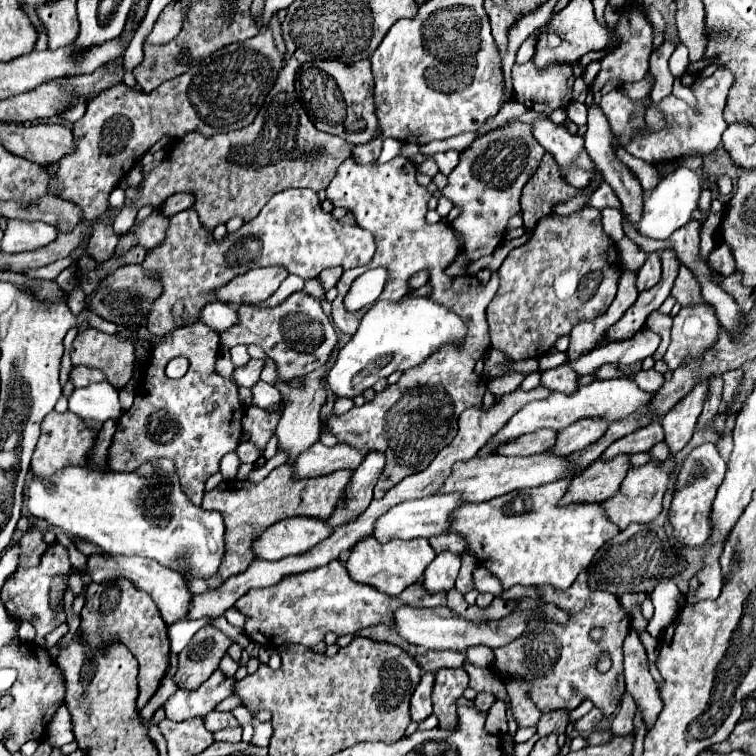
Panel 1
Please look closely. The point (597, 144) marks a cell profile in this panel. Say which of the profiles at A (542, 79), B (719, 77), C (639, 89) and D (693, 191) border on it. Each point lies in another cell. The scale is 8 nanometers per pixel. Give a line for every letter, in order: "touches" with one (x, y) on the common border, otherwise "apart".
A: apart
B: touches (610, 125)
C: apart
D: touches (641, 210)

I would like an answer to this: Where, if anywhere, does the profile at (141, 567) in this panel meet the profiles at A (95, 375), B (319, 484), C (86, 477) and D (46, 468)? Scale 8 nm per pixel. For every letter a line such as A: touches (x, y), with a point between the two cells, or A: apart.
A: apart
B: touches (186, 583)
C: touches (144, 557)
D: apart

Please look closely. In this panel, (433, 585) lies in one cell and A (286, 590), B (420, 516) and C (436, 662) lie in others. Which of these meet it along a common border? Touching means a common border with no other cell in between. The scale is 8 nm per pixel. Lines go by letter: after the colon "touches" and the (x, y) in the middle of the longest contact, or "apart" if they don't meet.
A: touches (428, 592)
B: apart
C: apart

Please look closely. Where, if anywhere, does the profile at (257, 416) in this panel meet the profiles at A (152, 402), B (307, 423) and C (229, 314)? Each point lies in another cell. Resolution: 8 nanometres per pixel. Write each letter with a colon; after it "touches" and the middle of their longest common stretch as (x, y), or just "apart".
A: touches (241, 420)
B: touches (277, 423)
C: apart

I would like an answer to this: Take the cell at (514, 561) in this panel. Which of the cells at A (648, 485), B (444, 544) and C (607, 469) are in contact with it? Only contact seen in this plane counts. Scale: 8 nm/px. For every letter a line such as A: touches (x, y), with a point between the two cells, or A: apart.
A: touches (608, 519)
B: touches (461, 538)
C: touches (573, 503)

